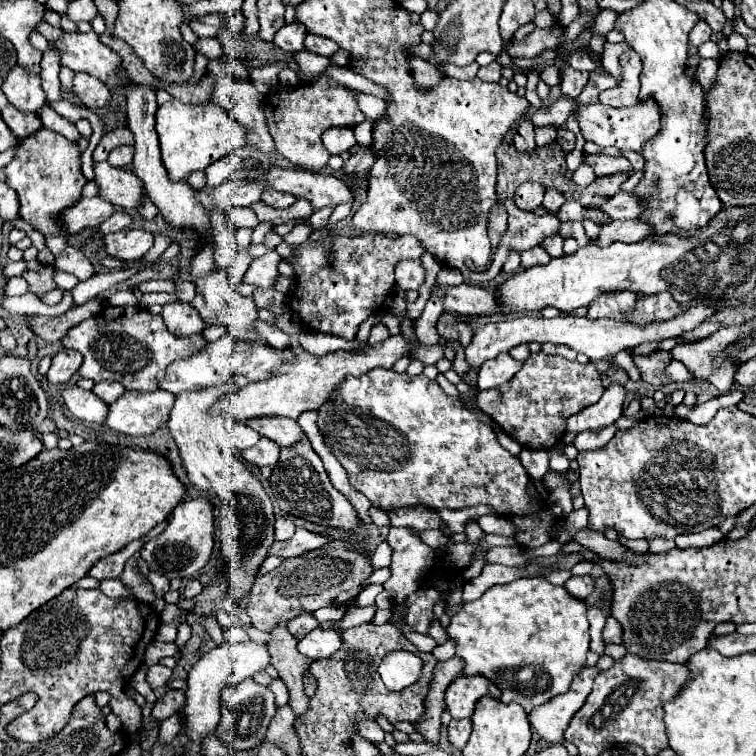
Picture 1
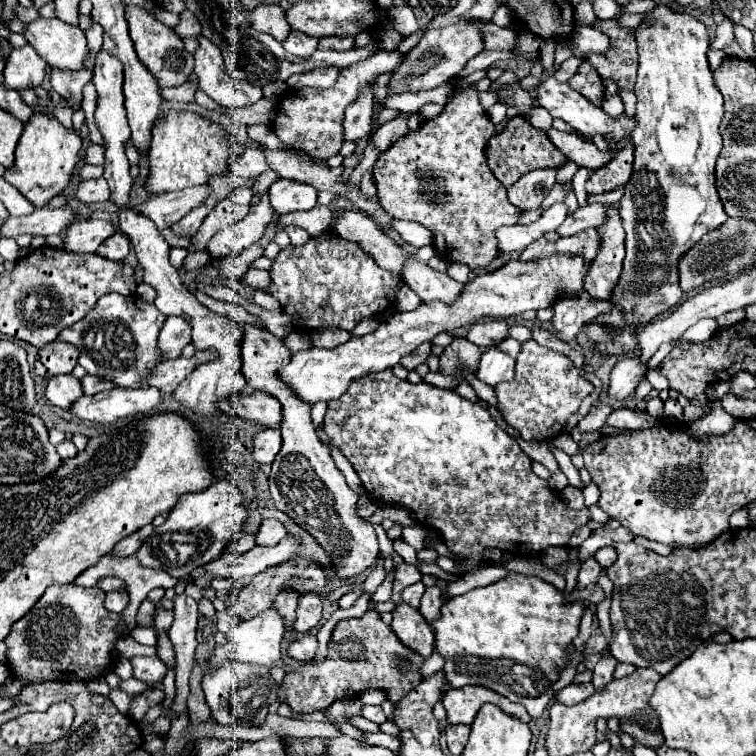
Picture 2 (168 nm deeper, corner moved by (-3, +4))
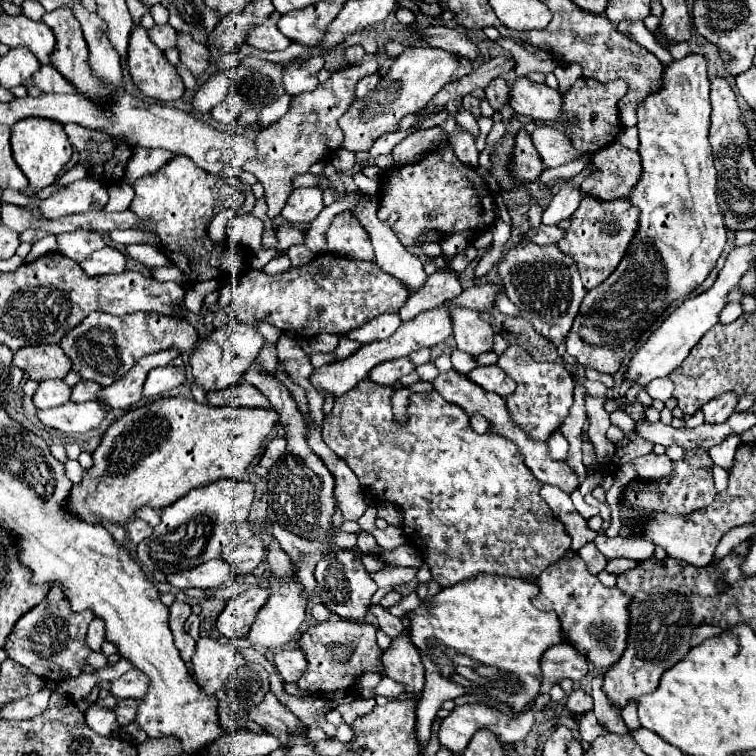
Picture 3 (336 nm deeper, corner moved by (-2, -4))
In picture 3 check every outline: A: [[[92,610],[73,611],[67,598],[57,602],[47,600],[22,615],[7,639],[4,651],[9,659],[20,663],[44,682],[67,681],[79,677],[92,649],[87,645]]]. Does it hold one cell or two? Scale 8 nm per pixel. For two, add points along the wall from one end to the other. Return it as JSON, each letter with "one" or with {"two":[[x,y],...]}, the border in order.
{"A":"one"}

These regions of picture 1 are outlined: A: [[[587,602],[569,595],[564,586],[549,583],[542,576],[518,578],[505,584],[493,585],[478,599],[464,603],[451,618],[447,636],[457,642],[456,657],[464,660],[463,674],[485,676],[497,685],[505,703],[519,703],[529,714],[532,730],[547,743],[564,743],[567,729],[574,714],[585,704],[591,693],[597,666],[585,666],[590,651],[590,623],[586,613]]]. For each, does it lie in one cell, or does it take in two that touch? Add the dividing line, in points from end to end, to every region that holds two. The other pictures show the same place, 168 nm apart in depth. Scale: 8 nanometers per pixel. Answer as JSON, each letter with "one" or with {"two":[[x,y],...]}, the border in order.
{"A":{"two":[[586,666],[572,679],[569,688],[565,692],[551,697],[528,713]]}}

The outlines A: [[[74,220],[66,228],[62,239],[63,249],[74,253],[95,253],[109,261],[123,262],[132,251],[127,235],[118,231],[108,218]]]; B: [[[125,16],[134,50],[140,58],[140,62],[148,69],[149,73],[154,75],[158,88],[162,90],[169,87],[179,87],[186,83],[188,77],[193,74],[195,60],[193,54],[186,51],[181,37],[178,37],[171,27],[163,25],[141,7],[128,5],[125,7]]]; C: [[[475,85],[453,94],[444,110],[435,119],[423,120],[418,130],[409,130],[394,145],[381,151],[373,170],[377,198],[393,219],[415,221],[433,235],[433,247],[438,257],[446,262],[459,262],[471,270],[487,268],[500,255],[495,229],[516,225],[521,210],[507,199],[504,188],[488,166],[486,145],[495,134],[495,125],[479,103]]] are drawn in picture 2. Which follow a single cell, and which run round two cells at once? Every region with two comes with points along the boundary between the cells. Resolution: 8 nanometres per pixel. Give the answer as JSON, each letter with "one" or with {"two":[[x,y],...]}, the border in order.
{"A":{"two":[[117,231],[110,235],[95,252]]},"B":"one","C":"one"}

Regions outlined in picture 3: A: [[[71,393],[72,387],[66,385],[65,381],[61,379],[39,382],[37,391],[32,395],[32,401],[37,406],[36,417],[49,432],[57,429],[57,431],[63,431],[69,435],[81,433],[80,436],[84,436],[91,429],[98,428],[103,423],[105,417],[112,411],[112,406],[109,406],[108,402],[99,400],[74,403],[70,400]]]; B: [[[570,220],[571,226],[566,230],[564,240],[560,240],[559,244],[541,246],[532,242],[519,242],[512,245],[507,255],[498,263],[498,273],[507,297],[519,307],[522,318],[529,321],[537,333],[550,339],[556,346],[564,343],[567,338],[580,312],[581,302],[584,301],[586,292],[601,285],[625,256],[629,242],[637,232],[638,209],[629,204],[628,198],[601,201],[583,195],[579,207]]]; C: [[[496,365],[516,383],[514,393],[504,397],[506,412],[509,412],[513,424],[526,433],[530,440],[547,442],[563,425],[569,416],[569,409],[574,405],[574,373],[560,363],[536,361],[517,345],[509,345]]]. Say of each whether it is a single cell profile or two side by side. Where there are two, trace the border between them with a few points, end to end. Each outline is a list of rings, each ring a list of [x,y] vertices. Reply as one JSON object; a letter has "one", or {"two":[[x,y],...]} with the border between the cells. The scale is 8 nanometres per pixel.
{"A":{"two":[[70,400],[50,408],[37,410]]},"B":{"two":[[558,244],[562,250],[574,258],[580,281],[586,291]]},"C":"one"}

